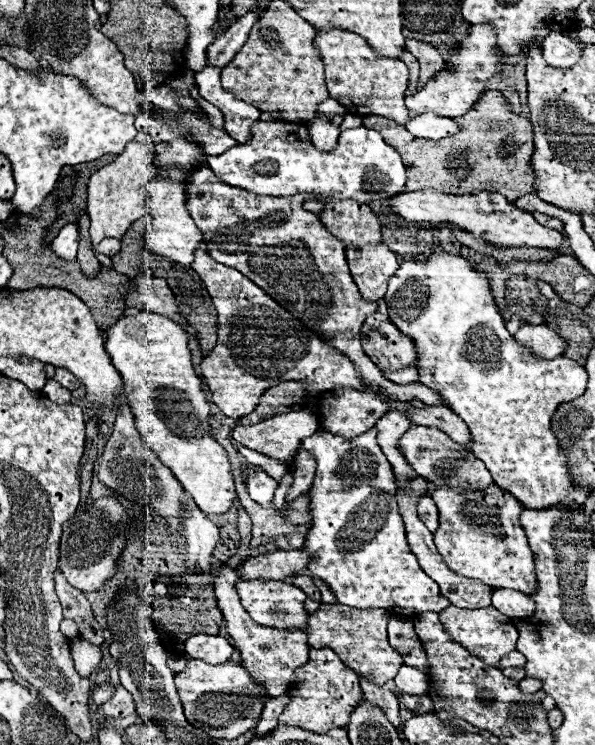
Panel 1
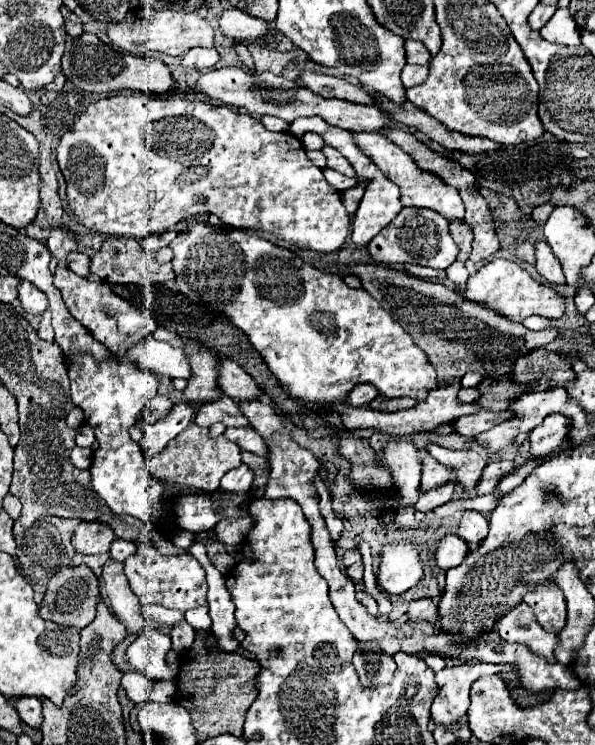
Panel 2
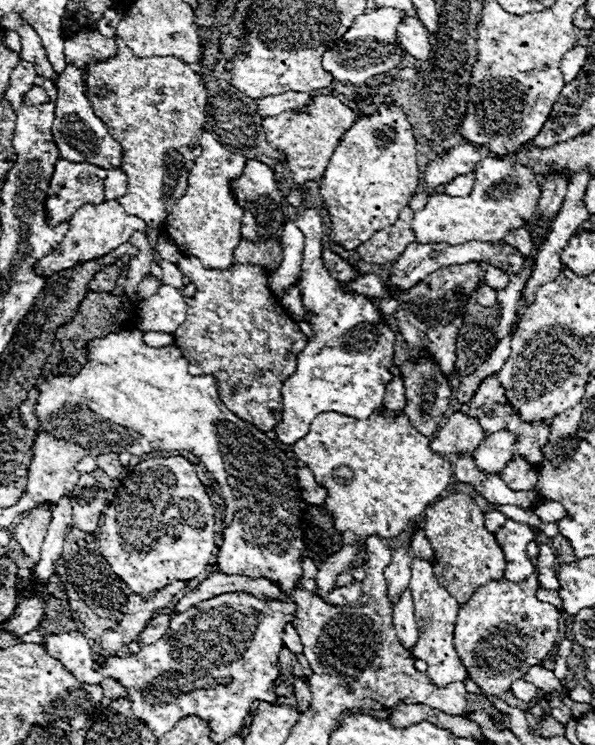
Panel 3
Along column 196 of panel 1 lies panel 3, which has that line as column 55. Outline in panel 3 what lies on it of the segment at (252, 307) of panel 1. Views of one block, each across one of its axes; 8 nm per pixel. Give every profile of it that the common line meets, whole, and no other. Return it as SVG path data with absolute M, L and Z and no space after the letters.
M106 200L102 204L86 204L70 218L70 228L68 228L66 236L62 238L62 242L54 248L52 254L40 258L34 266L34 270L36 270L36 274L50 278L56 272L74 268L76 264L84 264L88 260L96 260L96 258L112 252L120 244L128 242L136 230L144 230L144 228L146 228L144 220L140 220L138 216L126 214L122 204L118 204L116 200Z

